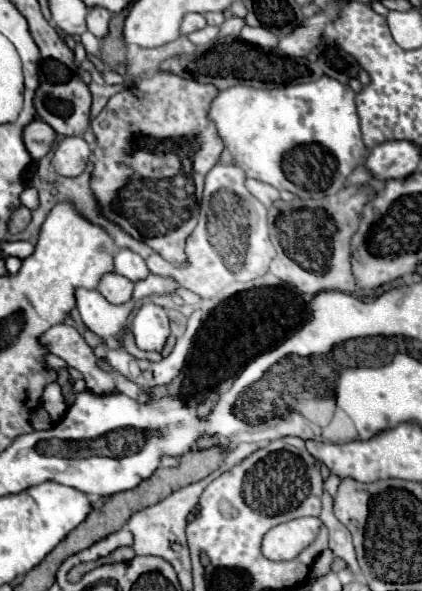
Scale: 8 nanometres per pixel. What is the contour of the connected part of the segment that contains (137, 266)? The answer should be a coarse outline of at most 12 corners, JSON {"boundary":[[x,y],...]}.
{"boundary":[[119,249],[115,271],[141,281],[149,275],[145,259]]}

